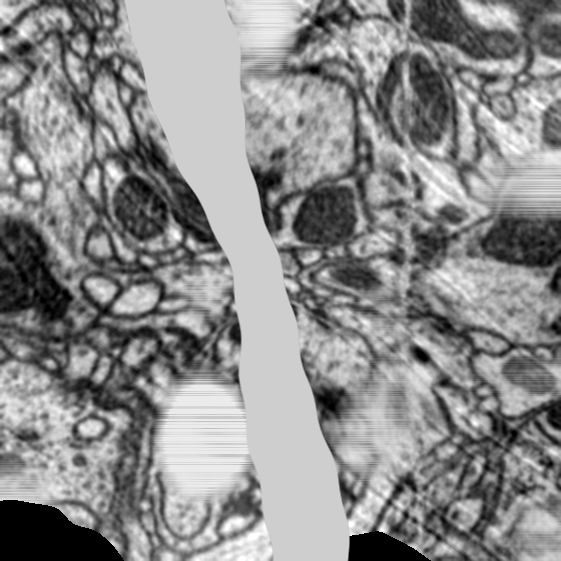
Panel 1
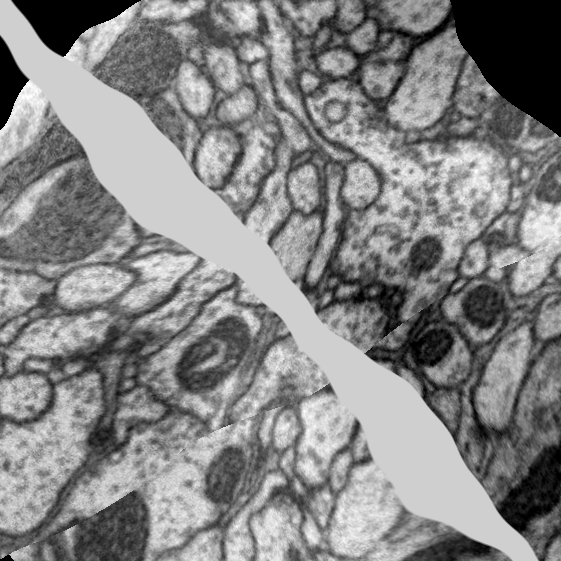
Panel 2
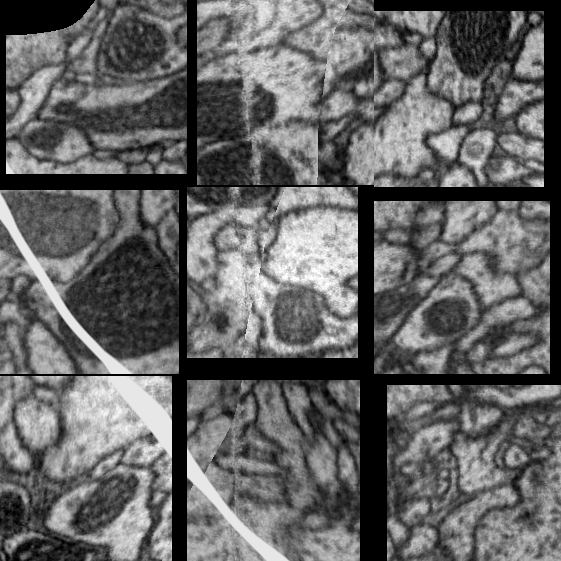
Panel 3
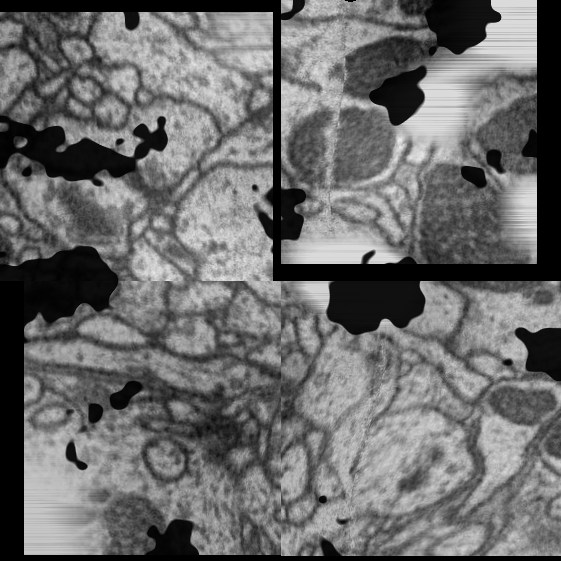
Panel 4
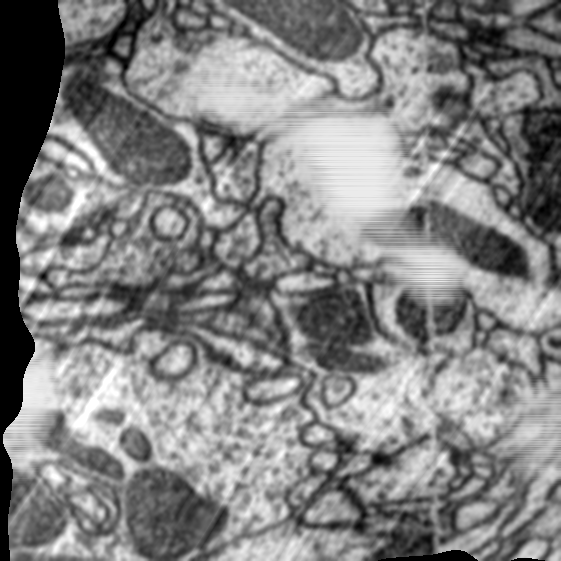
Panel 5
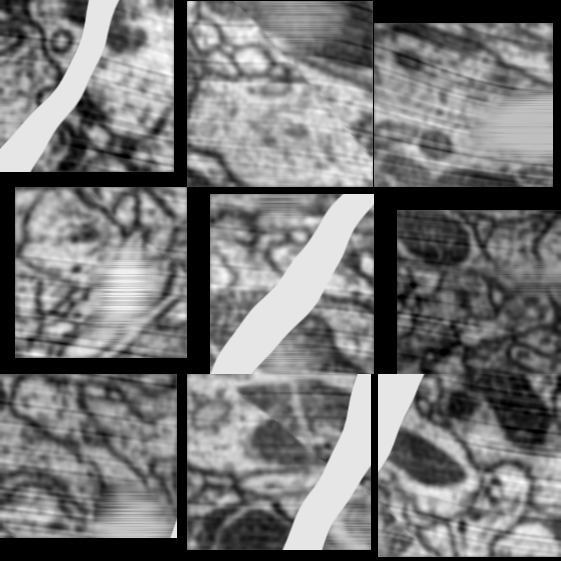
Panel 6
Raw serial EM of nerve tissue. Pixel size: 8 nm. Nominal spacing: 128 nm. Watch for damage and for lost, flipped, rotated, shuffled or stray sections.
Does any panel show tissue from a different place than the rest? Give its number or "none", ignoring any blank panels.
2

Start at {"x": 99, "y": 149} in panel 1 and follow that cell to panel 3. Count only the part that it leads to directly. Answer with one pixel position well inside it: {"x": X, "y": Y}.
{"x": 492, "y": 288}

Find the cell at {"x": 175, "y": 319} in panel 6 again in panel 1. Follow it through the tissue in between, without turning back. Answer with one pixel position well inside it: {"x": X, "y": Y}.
{"x": 464, "y": 514}

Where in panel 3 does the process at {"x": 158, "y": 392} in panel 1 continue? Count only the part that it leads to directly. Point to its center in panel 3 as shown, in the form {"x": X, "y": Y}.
{"x": 474, "y": 456}

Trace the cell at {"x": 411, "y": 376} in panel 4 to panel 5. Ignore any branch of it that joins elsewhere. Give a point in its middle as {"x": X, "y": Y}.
{"x": 524, "y": 350}

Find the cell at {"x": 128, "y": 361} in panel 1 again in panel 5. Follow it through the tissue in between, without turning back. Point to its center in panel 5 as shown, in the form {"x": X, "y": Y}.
{"x": 84, "y": 100}

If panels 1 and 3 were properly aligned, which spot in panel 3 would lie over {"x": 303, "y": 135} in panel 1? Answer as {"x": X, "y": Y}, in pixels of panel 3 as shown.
{"x": 325, "y": 255}

